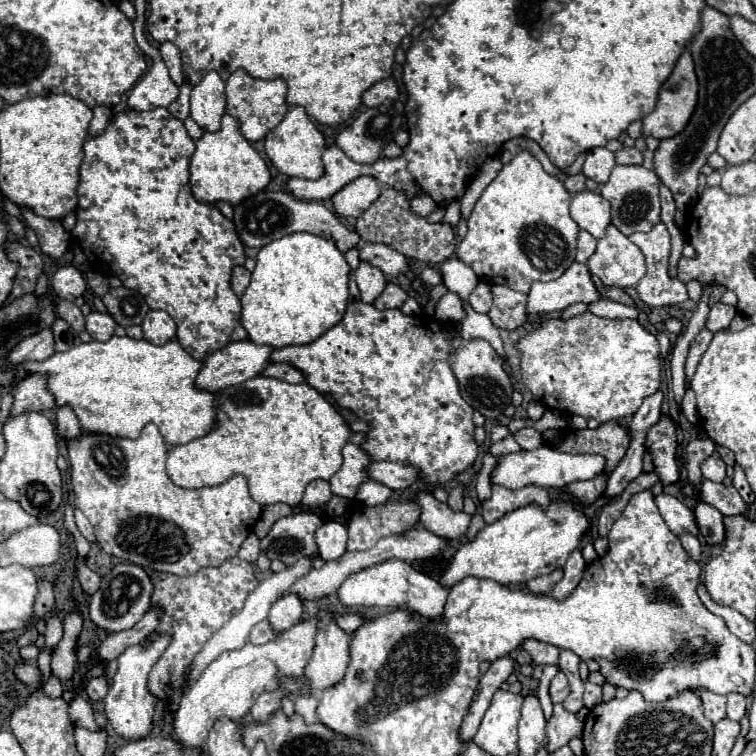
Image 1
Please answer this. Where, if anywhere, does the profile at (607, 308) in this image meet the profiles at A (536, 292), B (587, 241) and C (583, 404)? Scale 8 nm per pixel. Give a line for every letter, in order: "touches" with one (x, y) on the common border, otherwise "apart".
A: touches (596, 301)
B: apart
C: touches (609, 317)

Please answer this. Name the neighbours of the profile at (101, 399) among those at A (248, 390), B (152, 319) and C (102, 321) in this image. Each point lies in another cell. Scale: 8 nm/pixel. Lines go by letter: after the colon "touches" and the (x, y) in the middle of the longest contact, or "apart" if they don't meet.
A: touches (208, 431)
B: touches (155, 344)
C: touches (103, 341)

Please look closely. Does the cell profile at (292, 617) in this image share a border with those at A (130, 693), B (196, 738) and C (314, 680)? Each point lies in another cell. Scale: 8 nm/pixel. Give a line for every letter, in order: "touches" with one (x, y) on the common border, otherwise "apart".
A: apart
B: touches (291, 626)
C: apart

